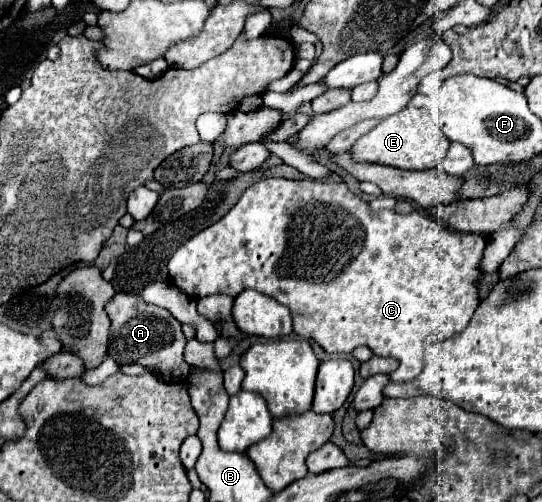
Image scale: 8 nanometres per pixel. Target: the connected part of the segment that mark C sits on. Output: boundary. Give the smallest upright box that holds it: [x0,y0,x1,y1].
[167,178,485,382]

